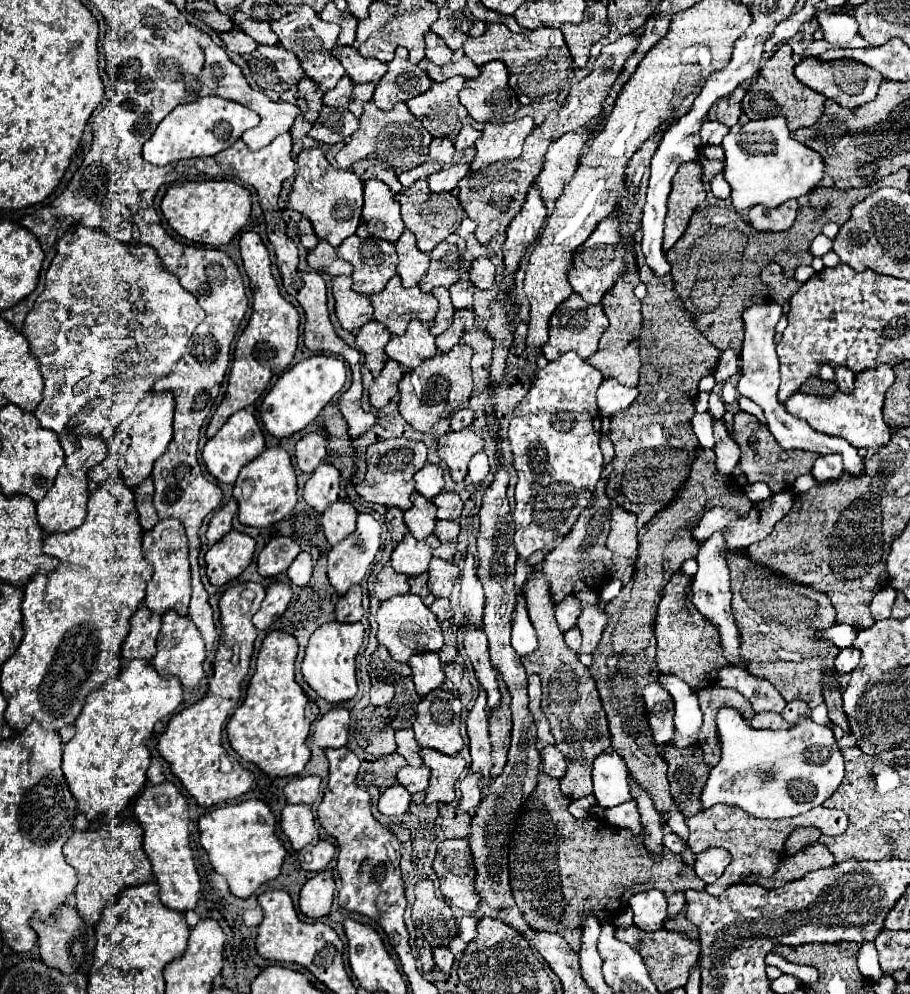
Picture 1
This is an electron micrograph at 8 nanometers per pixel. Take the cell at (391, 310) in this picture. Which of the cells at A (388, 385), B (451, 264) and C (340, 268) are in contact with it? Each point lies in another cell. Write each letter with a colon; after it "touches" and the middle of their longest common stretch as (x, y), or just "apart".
A: apart
B: touches (421, 290)
C: apart

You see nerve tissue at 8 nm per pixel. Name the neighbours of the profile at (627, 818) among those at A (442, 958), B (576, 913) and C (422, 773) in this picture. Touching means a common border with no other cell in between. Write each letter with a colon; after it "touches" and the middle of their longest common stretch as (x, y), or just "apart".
A: apart
B: touches (621, 828)
C: apart

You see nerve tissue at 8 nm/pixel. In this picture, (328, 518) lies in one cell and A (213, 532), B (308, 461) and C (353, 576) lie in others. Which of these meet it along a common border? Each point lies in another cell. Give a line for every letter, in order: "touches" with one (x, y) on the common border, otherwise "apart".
A: apart
B: apart
C: touches (350, 533)

